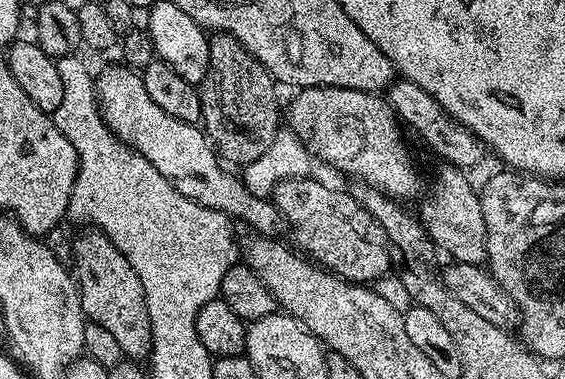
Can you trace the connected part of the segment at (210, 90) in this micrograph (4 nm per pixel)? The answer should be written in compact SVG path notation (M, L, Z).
M212 33L208 38L208 50L210 63L198 86L202 99L202 128L225 162L233 161L240 167L247 167L274 143L274 135L282 128L282 101L280 105L276 98L278 82L234 35Z

